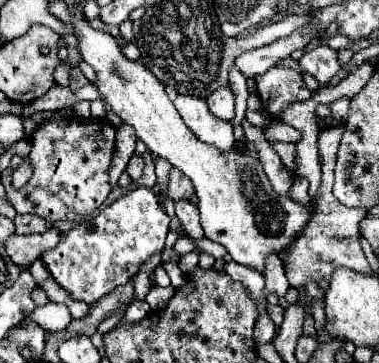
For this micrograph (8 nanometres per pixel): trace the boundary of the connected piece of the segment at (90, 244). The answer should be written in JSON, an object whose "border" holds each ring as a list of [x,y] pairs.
{"border":[[[138,187],[108,205],[96,217],[66,231],[64,241],[46,251],[42,261],[56,283],[72,299],[92,305],[100,297],[108,295],[114,287],[126,285],[154,253],[160,253],[164,249],[168,231],[170,217],[158,207],[156,193],[152,189]]]}

